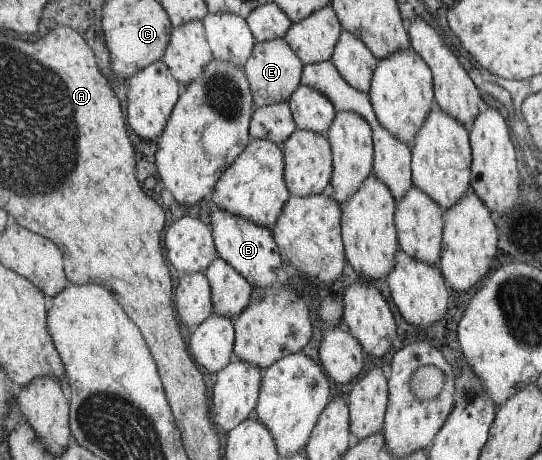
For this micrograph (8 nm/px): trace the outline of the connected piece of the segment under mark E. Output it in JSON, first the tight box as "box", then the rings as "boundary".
{"box":[243,39,303,106],"boundary":[[[272,39],[272,41],[255,42],[254,51],[247,59],[243,67],[255,97],[255,106],[270,105],[278,101],[290,99],[299,89],[303,80],[303,61],[292,47],[284,39]]]}

